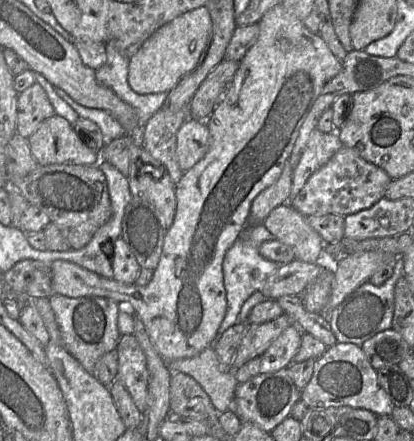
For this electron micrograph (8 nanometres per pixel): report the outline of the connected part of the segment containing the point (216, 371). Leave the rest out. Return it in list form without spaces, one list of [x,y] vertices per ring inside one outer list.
[[[207,347],[191,358],[166,362],[171,372],[185,373],[194,378],[209,396],[219,413],[231,409],[238,381],[229,366],[221,365],[216,352]]]

